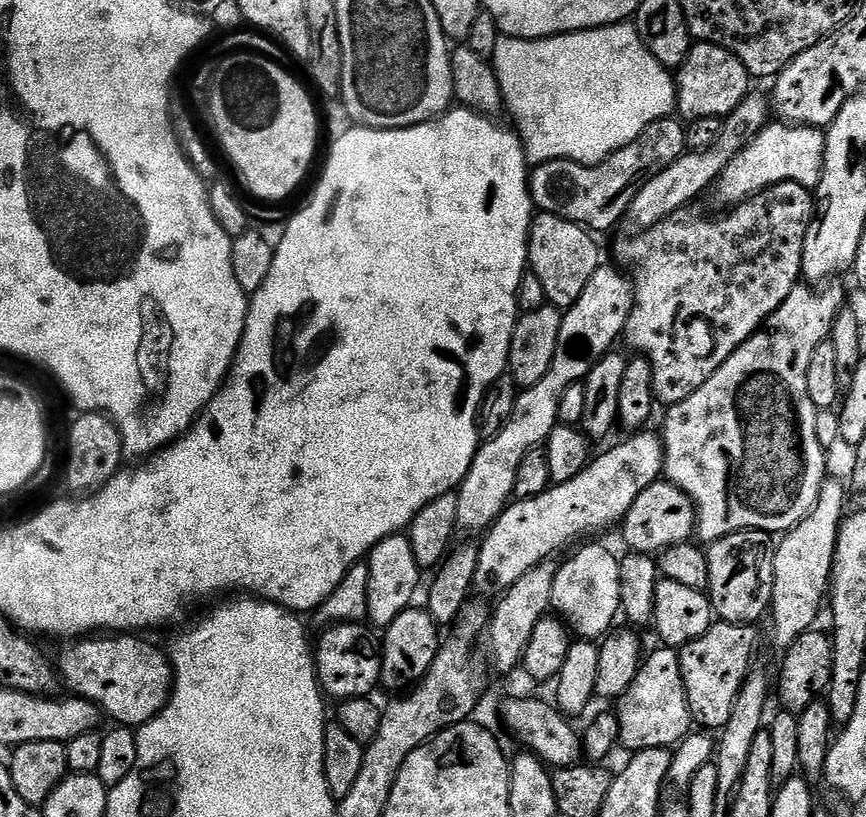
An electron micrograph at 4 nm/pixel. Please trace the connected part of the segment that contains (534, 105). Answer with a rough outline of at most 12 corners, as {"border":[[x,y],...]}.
{"border":[[635,23],[504,36],[529,165],[601,164],[676,112]]}

